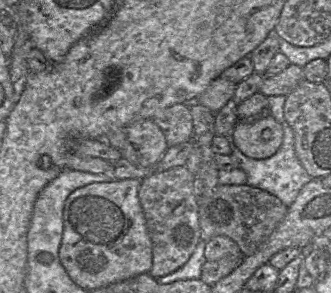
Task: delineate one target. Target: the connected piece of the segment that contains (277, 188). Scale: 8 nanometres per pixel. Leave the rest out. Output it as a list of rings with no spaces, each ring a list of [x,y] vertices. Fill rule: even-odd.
[[[275,95],[267,97],[270,106],[270,113],[282,125],[283,142],[279,150],[267,159],[253,159],[246,157],[232,143],[231,155],[238,160],[239,168],[247,175],[247,184],[269,192],[279,198],[286,206],[290,206],[297,198],[302,187],[313,178],[308,174],[295,151],[295,137],[292,128],[284,116],[284,104],[286,96]]]

